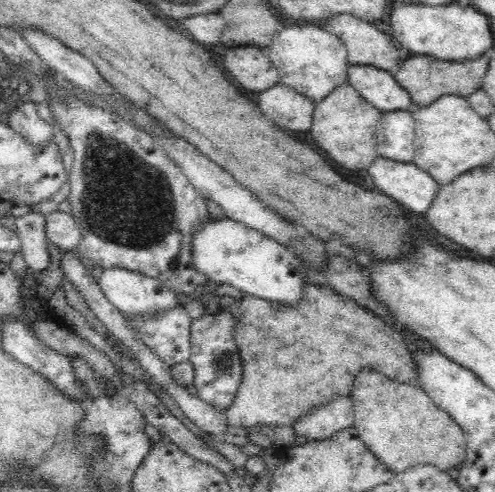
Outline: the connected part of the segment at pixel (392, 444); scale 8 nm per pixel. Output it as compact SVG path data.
M364 368L354 380L352 398L353 427L360 440L395 474L412 468L414 464L432 464L446 472L457 468L466 458L464 431L445 410L433 403L417 383L392 381Z

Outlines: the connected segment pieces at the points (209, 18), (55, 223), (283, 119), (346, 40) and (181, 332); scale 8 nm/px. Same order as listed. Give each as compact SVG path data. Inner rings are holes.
M218 12L196 14L180 19L182 30L200 44L216 44L225 27L225 22Z
M60 210L46 215L45 233L49 242L60 250L77 250L82 240L76 219L70 212Z
M285 84L260 91L258 104L266 118L286 130L309 130L316 102Z
M338 14L328 18L325 29L334 33L345 44L347 59L351 65L373 66L391 73L395 73L400 68L405 54L389 32L378 29L377 23L369 23L350 14Z
M180 302L175 310L168 313L157 313L152 317L130 316L125 320L135 336L170 367L189 360L193 320Z

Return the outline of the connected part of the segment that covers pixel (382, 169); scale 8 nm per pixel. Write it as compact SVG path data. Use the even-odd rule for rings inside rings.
M382 156L367 168L375 188L398 201L411 214L424 214L432 204L439 184L413 162L396 162Z

